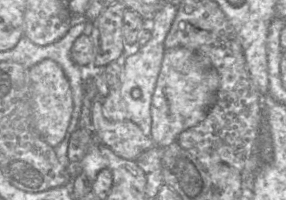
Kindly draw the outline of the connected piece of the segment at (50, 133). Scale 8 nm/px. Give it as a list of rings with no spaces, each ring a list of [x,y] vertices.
[[[45,59],[29,68],[28,74],[33,126],[46,143],[55,147],[65,139],[72,118],[74,105],[69,80],[62,68],[50,59]]]

